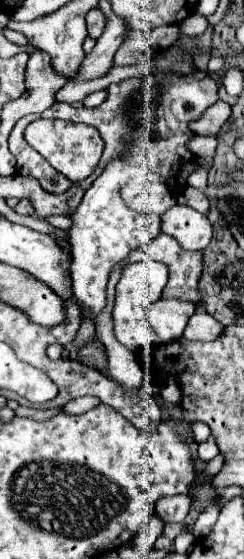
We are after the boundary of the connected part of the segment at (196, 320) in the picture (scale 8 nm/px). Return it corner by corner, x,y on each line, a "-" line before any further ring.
194,313
184,330
183,336
187,339
214,339
220,335
224,327
218,325
218,321
214,317
210,317
208,313

